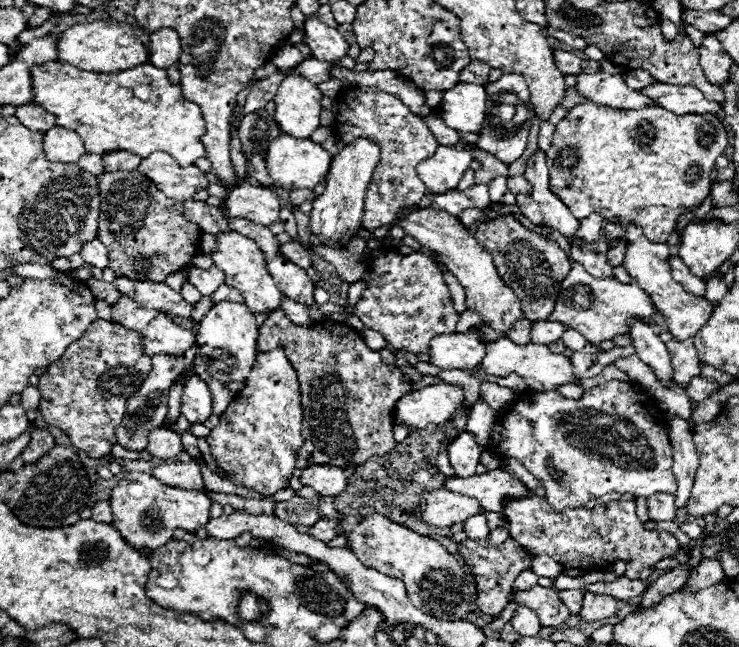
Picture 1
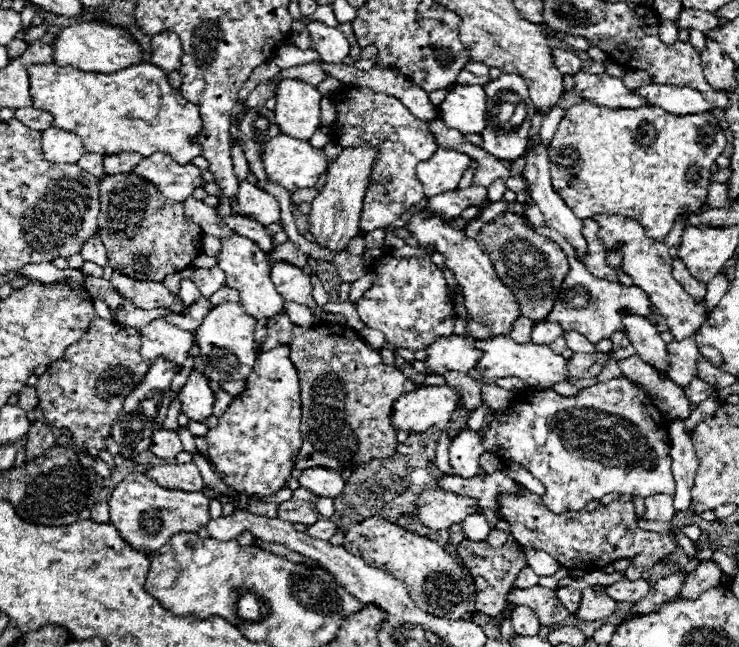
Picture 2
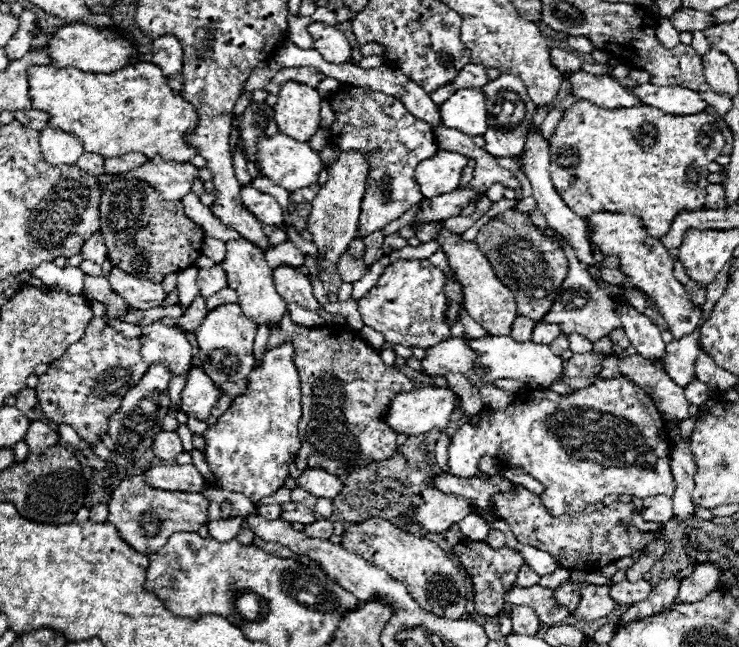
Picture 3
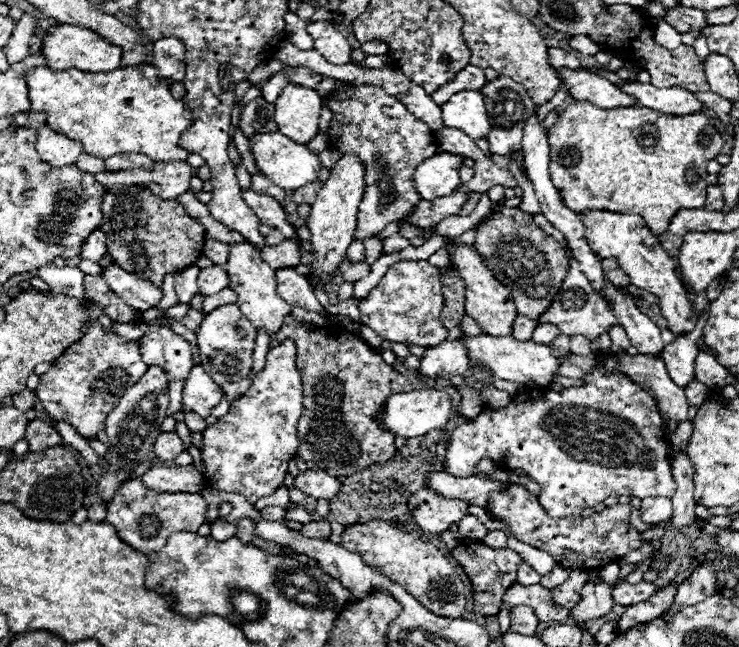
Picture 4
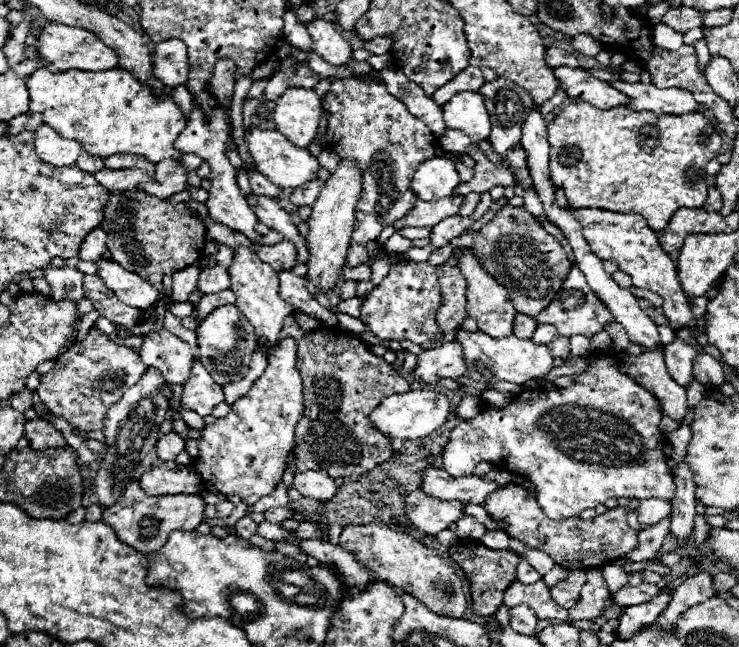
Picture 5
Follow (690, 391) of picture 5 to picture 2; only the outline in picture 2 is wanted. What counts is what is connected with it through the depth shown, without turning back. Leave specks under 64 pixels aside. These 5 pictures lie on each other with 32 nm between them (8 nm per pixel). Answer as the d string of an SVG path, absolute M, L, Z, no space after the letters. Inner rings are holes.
M690 382L684 388L685 394L692 404L700 404L702 400L706 400L710 396L710 388L702 382Z

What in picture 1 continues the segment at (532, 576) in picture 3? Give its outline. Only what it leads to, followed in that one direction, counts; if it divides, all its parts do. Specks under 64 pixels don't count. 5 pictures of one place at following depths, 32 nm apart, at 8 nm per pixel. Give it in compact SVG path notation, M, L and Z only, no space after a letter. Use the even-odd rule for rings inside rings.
M526 570L518 574L518 580L514 580L514 590L528 590L538 584L538 576L532 570Z

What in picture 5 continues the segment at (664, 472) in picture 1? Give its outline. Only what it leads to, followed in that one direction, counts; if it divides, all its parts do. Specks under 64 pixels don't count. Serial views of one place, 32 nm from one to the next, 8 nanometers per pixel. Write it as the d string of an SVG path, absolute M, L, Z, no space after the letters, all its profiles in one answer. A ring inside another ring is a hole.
M612 344L606 350L596 350L582 374L572 376L574 384L562 390L524 390L514 396L506 408L484 406L478 416L462 420L448 438L442 452L442 468L450 476L470 476L480 462L490 462L498 470L508 470L526 476L538 492L538 504L552 520L578 516L586 508L596 508L608 498L664 498L672 500L676 492L674 476L666 466L664 444L666 436L658 424L662 420L660 400L642 388L634 378L620 370L620 360Z

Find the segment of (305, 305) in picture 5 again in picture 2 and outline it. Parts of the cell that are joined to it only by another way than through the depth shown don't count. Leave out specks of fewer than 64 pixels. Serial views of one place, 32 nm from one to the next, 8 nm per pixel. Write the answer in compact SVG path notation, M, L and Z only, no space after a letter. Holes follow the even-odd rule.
M276 264L272 266L272 280L284 300L304 304L306 308L318 308L316 300L312 298L312 282L310 276L304 274L300 268L292 264Z

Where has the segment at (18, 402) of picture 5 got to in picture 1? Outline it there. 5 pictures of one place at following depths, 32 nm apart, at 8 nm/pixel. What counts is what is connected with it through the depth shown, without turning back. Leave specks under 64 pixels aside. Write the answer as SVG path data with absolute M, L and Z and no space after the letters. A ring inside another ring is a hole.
M34 386L24 388L22 394L20 394L20 406L24 410L34 410L34 408L38 408L38 404L40 404L40 392L38 392L38 388L34 388Z

